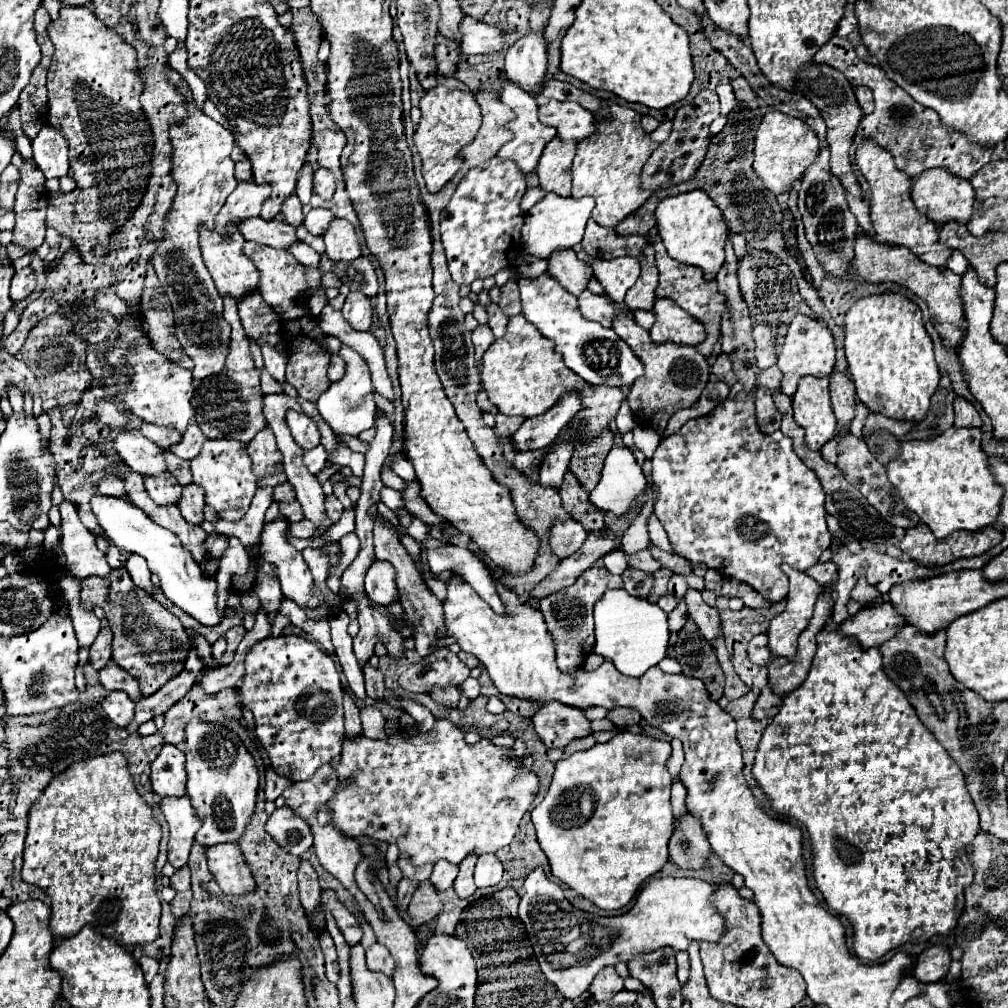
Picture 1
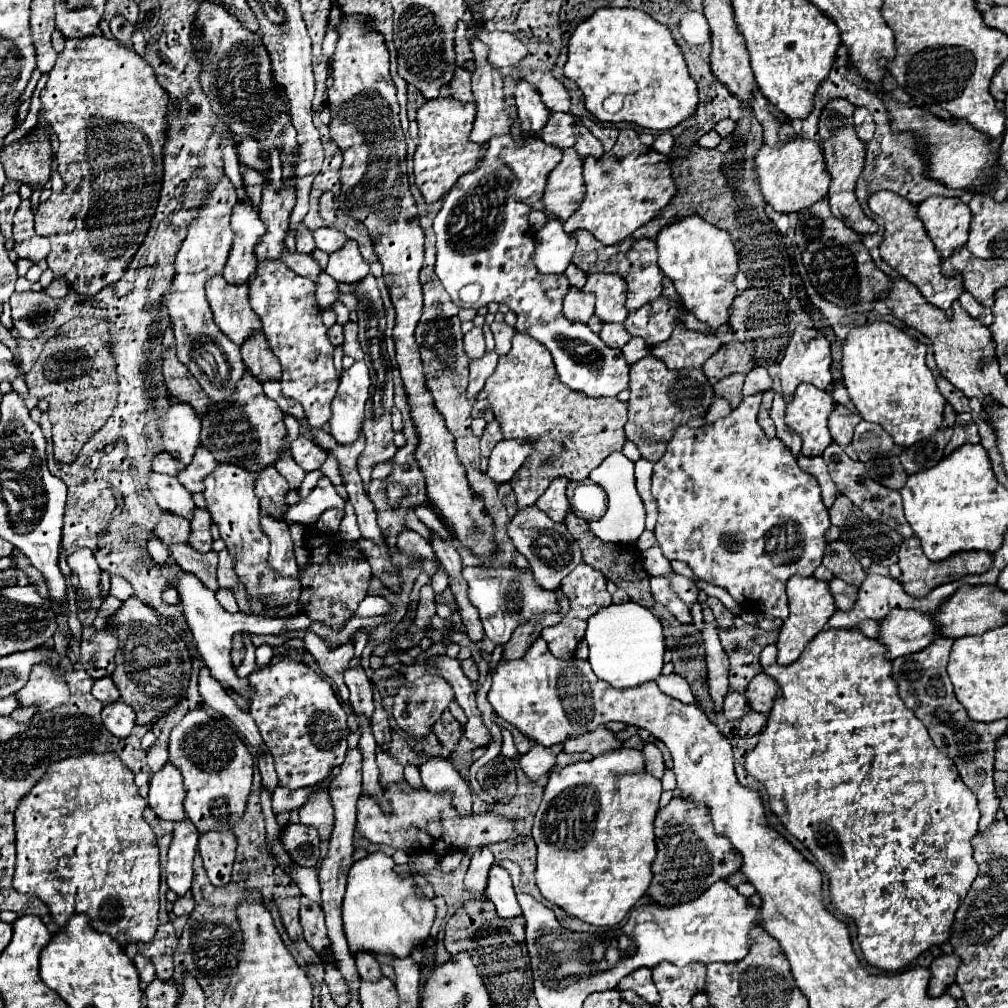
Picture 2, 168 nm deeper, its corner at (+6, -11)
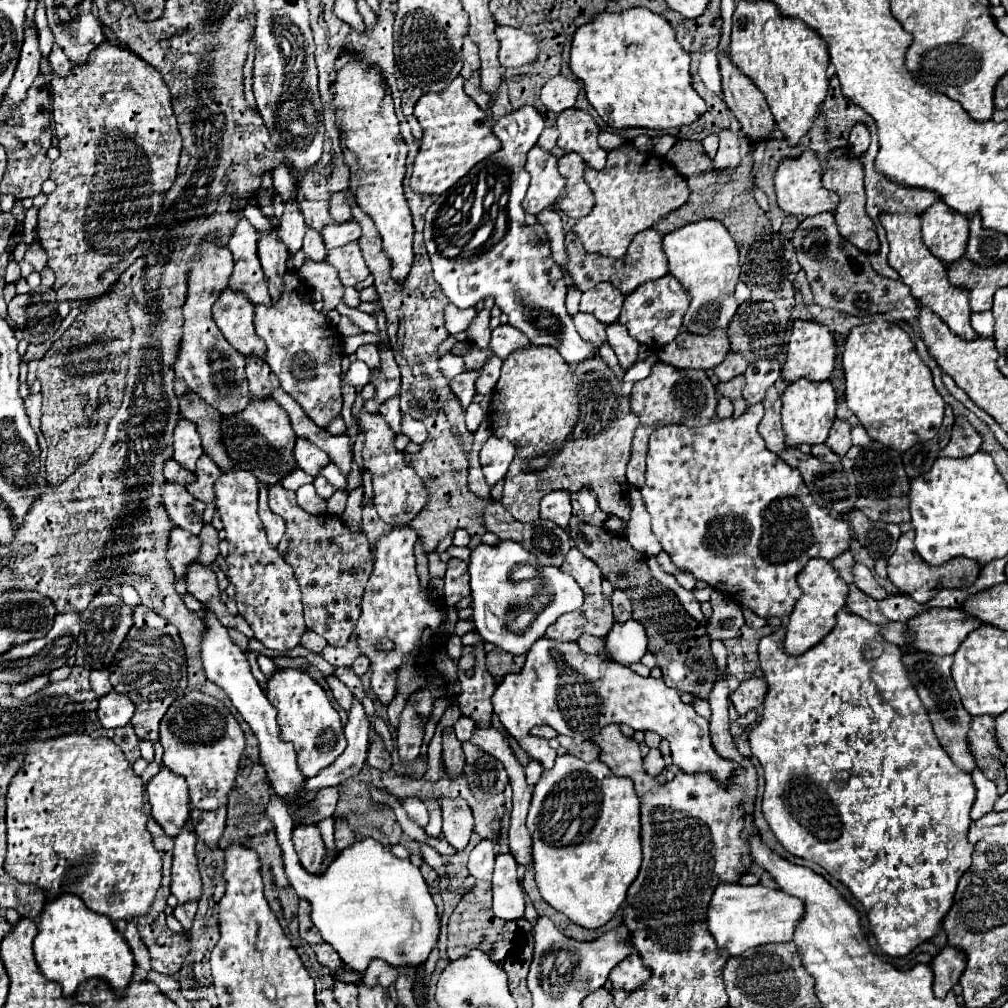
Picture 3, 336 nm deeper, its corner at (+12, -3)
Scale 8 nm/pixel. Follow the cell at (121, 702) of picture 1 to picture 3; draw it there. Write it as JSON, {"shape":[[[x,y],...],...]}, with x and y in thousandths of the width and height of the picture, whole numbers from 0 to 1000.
{"shape":[[[111,685],[99,692],[97,712],[103,722],[125,720],[129,716],[131,708],[133,708],[133,698],[129,696],[127,690]]]}

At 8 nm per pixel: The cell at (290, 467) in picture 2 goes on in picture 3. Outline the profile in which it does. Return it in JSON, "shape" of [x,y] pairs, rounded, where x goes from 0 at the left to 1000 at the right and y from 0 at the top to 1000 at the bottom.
{"shape":[[[292,466],[290,470],[286,470],[286,474],[280,476],[280,482],[284,482],[284,484],[290,486],[290,488],[294,488],[298,482],[302,482],[302,480],[310,480],[310,478],[312,478],[310,472],[306,472],[306,470],[300,468],[300,466]]]}

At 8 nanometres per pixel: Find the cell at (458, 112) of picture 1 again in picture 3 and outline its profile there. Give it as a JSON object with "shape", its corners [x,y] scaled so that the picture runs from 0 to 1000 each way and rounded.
{"shape":[[[454,77],[446,85],[446,91],[425,91],[413,101],[411,115],[421,127],[421,137],[417,141],[417,151],[407,177],[411,190],[437,194],[458,175],[462,175],[470,163],[496,149],[496,139],[490,135],[482,111],[476,109],[476,105],[460,91],[458,83],[460,77]]]}

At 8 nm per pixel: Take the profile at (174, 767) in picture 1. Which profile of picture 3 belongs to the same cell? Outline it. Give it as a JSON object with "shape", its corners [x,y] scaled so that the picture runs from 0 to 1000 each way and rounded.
{"shape":[[[161,760],[161,764],[147,776],[147,794],[151,798],[151,812],[161,823],[167,829],[177,829],[188,812],[185,774]]]}

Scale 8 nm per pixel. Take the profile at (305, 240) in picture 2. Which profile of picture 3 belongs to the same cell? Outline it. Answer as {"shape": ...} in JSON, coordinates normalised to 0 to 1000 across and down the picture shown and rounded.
{"shape":[[[306,226],[304,228],[304,234],[302,234],[302,252],[304,256],[312,258],[312,260],[323,260],[321,254],[325,254],[325,248],[321,246],[321,238],[319,238],[319,232],[313,230],[312,226]]]}

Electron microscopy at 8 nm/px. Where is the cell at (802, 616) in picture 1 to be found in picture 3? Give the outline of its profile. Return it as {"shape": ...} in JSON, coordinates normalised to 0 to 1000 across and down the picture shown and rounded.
{"shape":[[[806,554],[798,565],[792,569],[792,579],[798,585],[794,595],[790,597],[784,615],[780,619],[780,637],[778,643],[786,651],[794,651],[806,641],[810,641],[829,619],[829,609],[831,605],[837,603],[839,593],[841,593],[841,579],[831,571],[827,562],[821,556],[815,554]]]}

